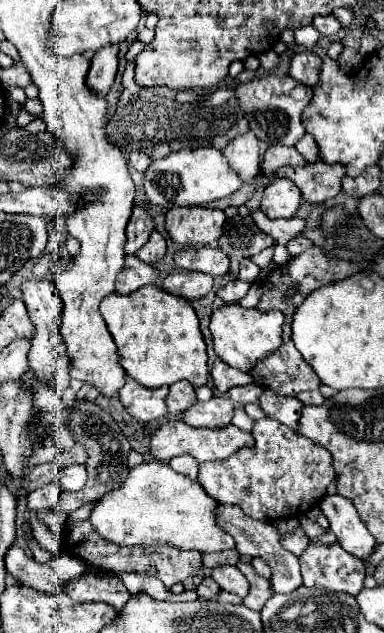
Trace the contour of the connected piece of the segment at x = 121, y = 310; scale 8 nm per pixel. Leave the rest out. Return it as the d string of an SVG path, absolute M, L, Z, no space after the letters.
M146 285L130 295L108 295L100 303L100 313L118 345L120 365L134 381L144 387L162 387L176 381L190 381L194 387L206 385L206 343L198 317L186 299L166 293L158 285Z

